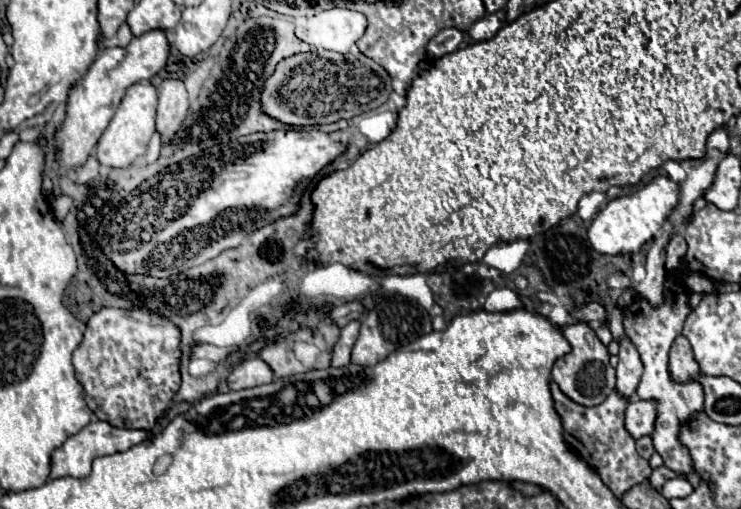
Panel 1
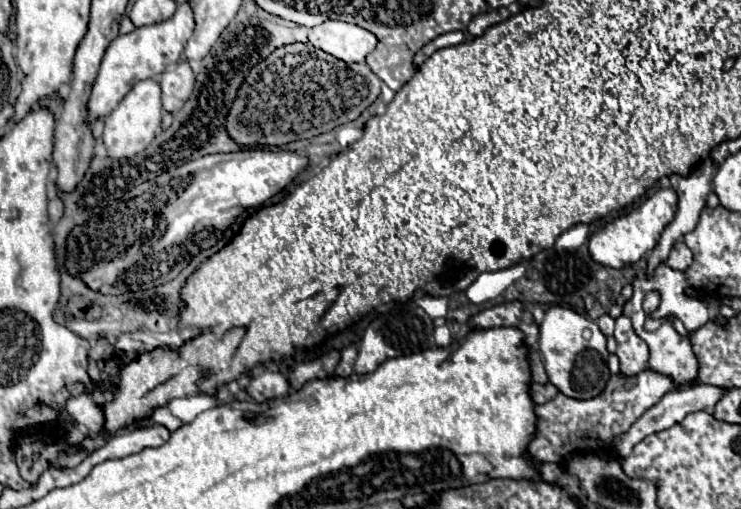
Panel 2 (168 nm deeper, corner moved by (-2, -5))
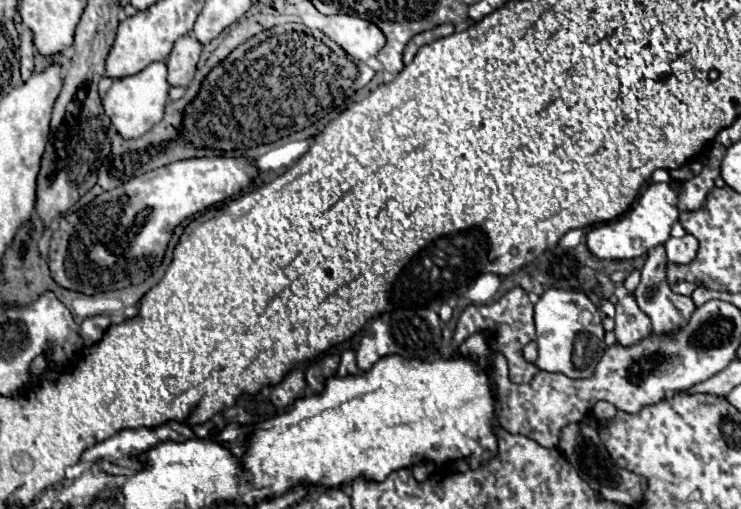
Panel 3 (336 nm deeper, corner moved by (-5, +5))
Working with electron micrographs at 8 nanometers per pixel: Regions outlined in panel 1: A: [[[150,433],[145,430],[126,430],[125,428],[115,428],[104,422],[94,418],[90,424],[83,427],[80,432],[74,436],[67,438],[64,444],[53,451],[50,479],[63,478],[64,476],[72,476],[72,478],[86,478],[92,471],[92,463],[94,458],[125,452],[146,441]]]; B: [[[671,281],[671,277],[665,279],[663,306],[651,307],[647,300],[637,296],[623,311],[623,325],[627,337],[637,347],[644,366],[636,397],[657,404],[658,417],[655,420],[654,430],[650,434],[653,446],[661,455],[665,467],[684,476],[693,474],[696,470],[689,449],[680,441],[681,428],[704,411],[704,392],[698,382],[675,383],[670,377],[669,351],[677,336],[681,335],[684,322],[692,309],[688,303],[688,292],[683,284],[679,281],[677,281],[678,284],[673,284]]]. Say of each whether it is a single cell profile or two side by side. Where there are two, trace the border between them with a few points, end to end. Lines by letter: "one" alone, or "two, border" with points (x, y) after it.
A: one
B: one

